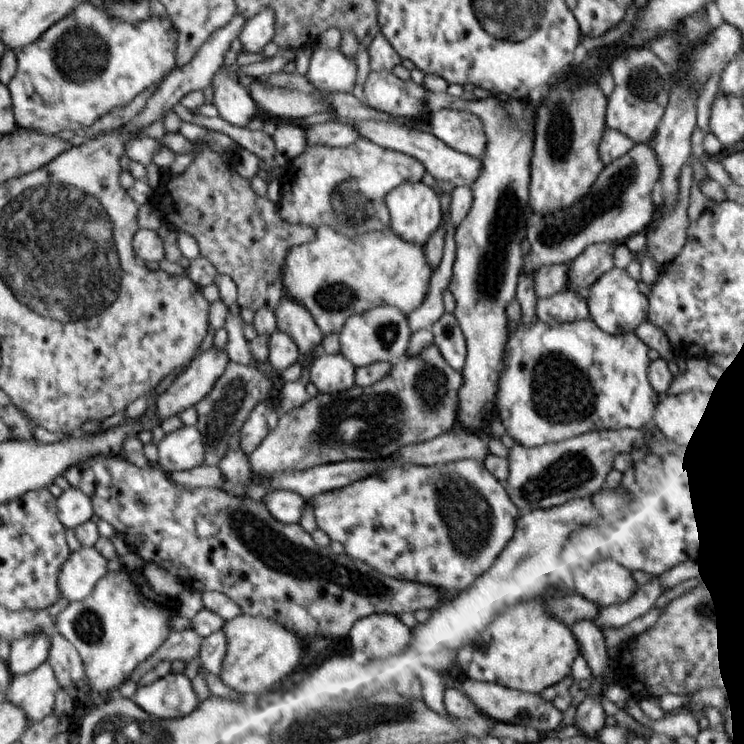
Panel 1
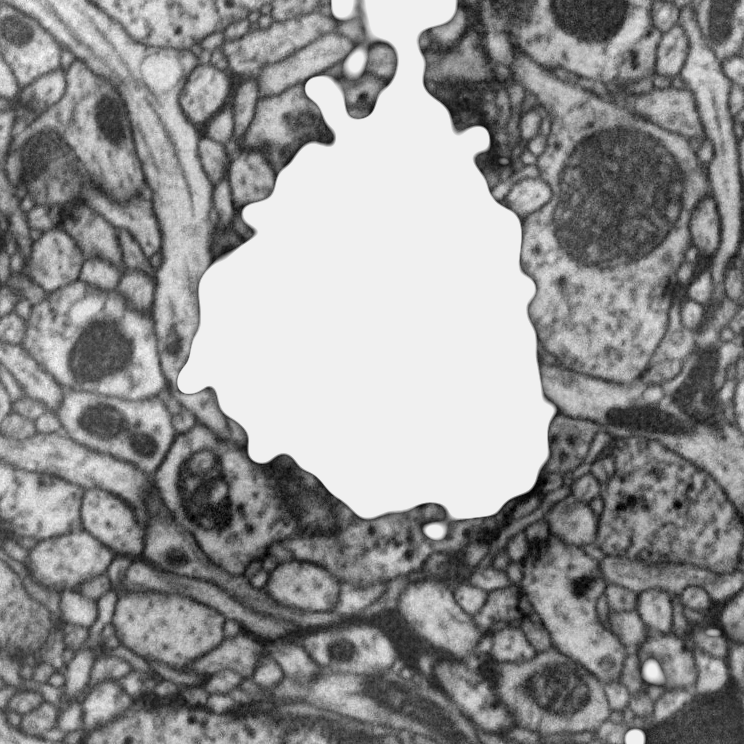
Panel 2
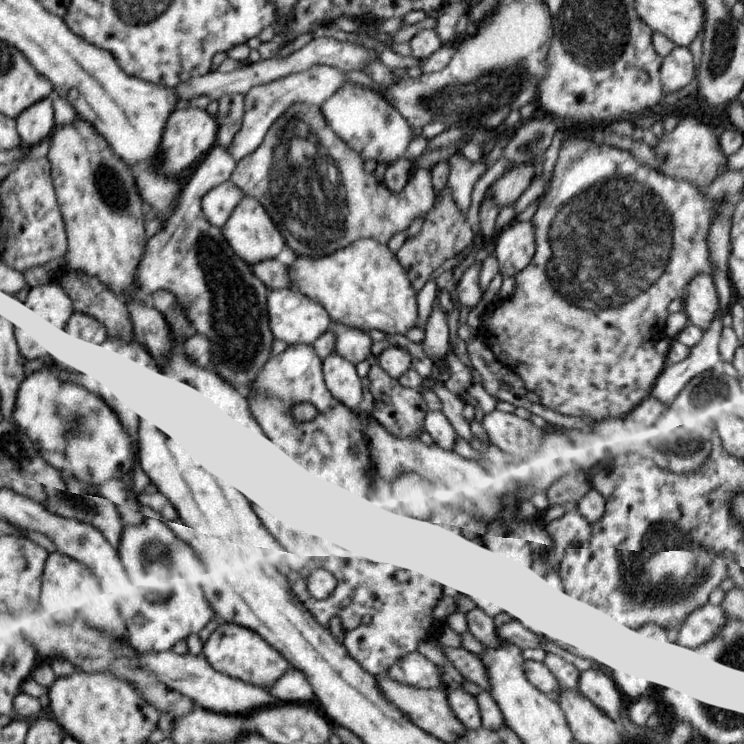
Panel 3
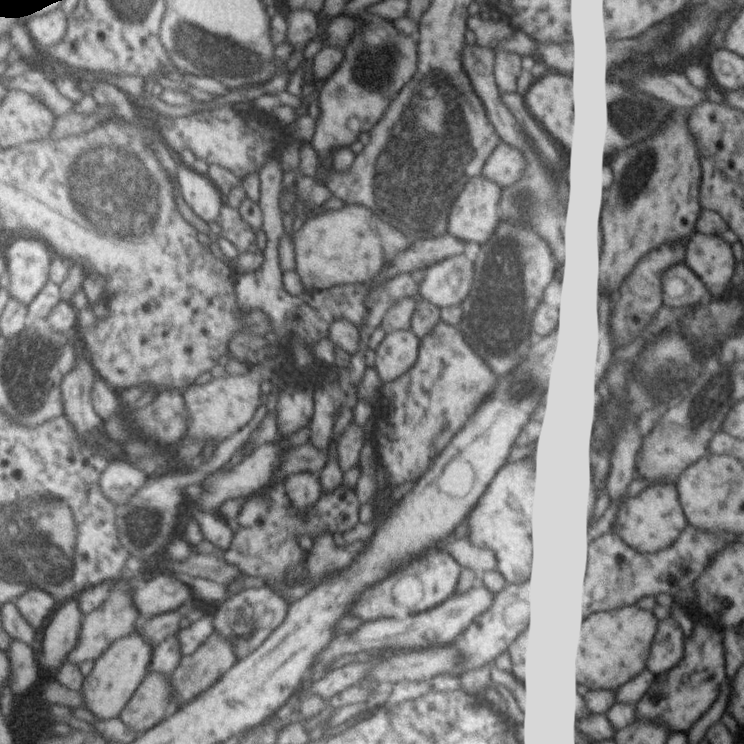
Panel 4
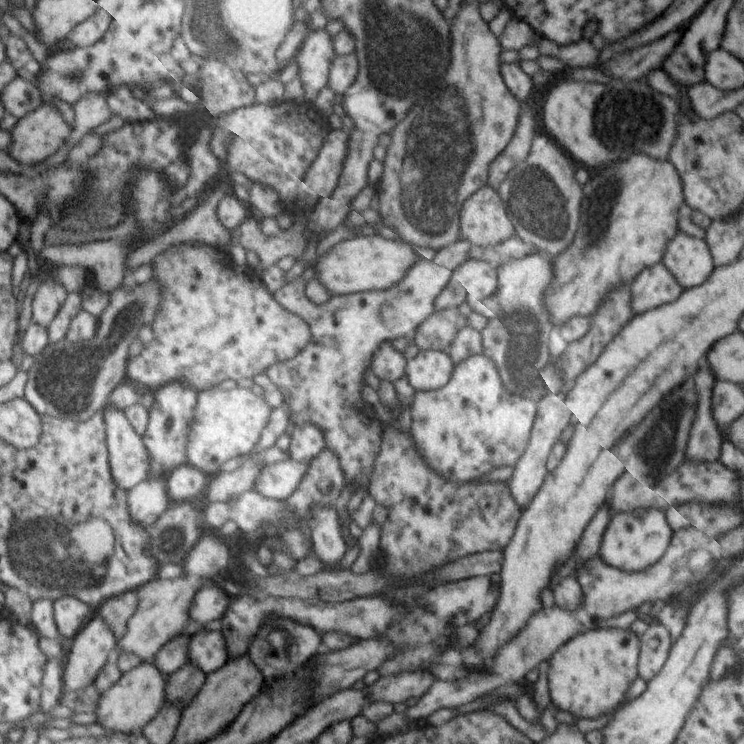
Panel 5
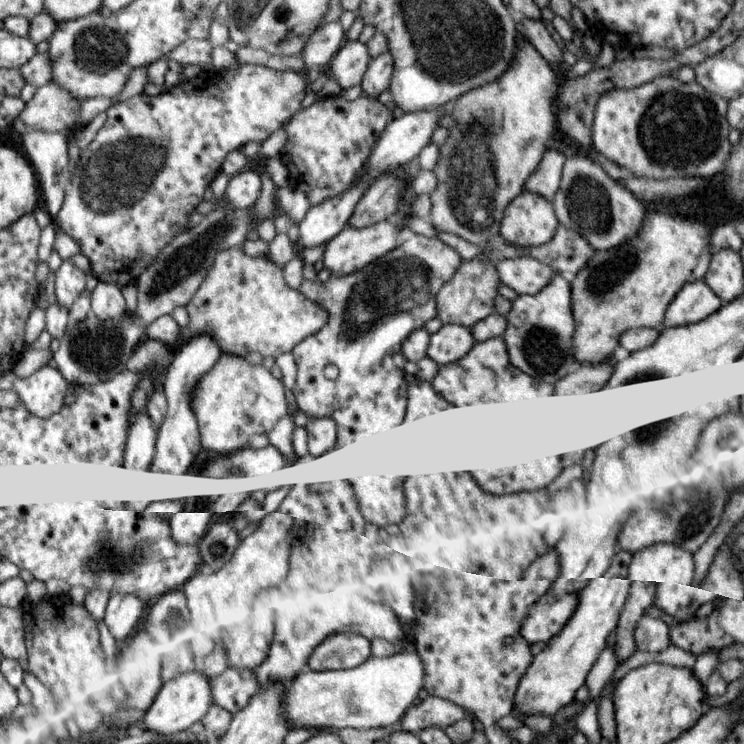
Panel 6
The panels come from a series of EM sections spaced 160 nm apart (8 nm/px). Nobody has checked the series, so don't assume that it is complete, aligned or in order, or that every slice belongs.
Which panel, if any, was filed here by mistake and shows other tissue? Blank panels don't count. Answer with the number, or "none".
none

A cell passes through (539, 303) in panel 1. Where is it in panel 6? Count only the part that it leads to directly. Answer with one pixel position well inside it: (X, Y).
(695, 302)

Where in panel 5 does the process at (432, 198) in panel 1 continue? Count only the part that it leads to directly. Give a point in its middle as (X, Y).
(484, 221)

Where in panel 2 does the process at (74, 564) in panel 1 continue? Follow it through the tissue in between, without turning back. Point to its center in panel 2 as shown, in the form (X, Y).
(574, 523)

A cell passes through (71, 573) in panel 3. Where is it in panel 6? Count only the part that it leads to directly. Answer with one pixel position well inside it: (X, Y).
(658, 574)

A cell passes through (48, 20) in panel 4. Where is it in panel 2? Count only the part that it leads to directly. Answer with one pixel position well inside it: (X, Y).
(673, 45)

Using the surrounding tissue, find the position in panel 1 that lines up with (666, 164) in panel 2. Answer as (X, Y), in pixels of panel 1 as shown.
(10, 216)

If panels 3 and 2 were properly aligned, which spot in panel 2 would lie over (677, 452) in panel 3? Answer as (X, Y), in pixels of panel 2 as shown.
(686, 427)

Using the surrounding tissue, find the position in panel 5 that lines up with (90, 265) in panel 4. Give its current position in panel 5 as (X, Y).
(111, 275)

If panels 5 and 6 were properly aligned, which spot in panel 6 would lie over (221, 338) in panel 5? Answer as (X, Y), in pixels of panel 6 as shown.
(239, 317)

